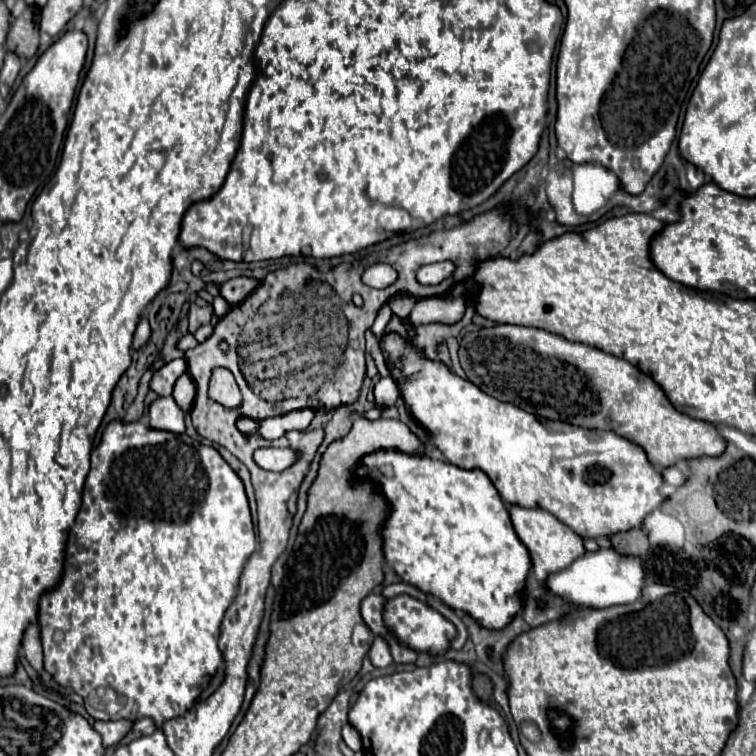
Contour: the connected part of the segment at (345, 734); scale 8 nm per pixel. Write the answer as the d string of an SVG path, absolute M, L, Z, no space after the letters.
M346 724L344 728L342 728L342 738L344 738L344 742L354 750L354 752L358 752L358 750L362 750L362 740L360 740L360 734L358 734L358 730L352 726L352 724Z

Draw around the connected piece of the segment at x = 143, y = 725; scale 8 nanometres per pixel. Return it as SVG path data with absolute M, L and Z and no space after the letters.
M140 718L140 720L134 722L134 728L122 738L122 744L124 744L124 742L132 742L132 740L136 740L136 738L140 738L140 736L148 736L148 734L152 734L154 730L156 730L156 726L154 726L154 720L152 720L152 718Z

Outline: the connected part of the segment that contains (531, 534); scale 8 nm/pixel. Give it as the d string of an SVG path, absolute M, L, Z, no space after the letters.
M510 506L508 514L510 514L512 526L516 530L516 536L520 538L520 542L530 552L532 574L534 574L534 578L540 584L544 584L544 580L546 580L548 574L568 568L578 556L582 556L586 552L584 546L582 546L582 538L578 534L574 534L574 530L570 530L558 518L554 518L550 512L532 510L532 508L528 510L528 508L522 508L522 506Z

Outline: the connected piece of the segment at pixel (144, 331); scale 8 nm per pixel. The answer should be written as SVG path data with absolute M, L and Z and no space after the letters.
M142 316L138 326L136 326L136 332L134 332L134 348L142 348L150 338L150 324L148 324L148 318Z

